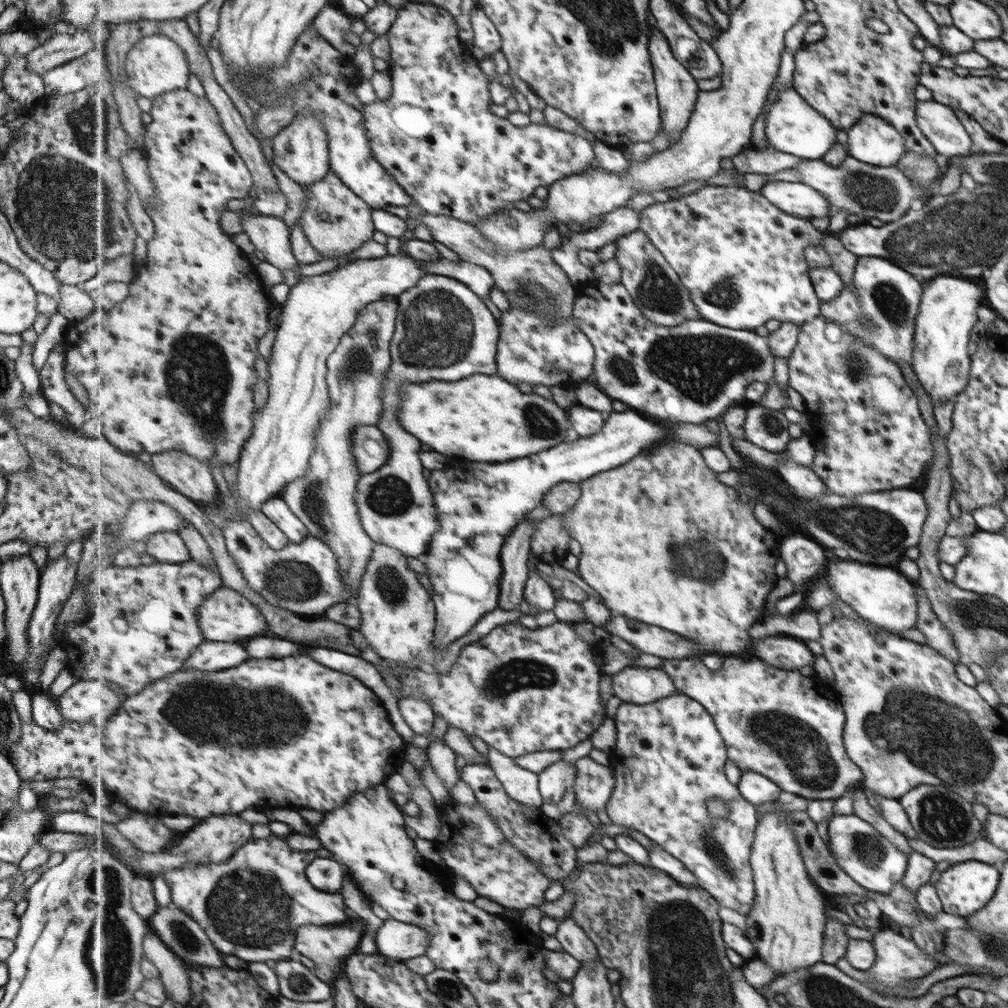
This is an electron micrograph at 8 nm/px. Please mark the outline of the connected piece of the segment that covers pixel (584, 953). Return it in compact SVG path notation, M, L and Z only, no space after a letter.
M571 916L564 918L555 933L565 951L581 962L598 960L600 954L594 940Z

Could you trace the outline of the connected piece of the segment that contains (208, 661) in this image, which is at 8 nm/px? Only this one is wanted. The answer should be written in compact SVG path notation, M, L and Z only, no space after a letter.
M206 641L198 647L194 656L188 658L182 670L197 669L215 672L234 669L250 658L250 652L247 650L246 644Z

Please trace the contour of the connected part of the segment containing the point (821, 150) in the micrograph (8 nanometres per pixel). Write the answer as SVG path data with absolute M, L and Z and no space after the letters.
M791 86L777 93L777 98L765 113L763 130L764 137L776 151L791 154L797 159L816 160L823 158L836 141L835 133L838 128L824 115L819 114Z

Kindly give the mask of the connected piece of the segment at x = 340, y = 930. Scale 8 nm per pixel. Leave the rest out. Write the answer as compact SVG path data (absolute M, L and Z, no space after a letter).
M360 920L349 921L341 926L305 925L296 934L295 952L315 962L315 966L317 966L316 970L314 970L315 976L334 989L335 981L341 978L341 972L345 972L346 960L359 950L365 933L365 923Z

